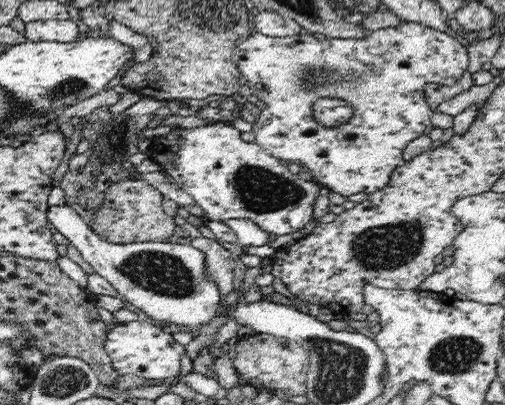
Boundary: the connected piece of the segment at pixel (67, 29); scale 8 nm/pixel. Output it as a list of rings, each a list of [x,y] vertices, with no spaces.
[[[42,20],[25,23],[25,37],[30,42],[74,42],[80,34],[77,23],[69,20]]]

